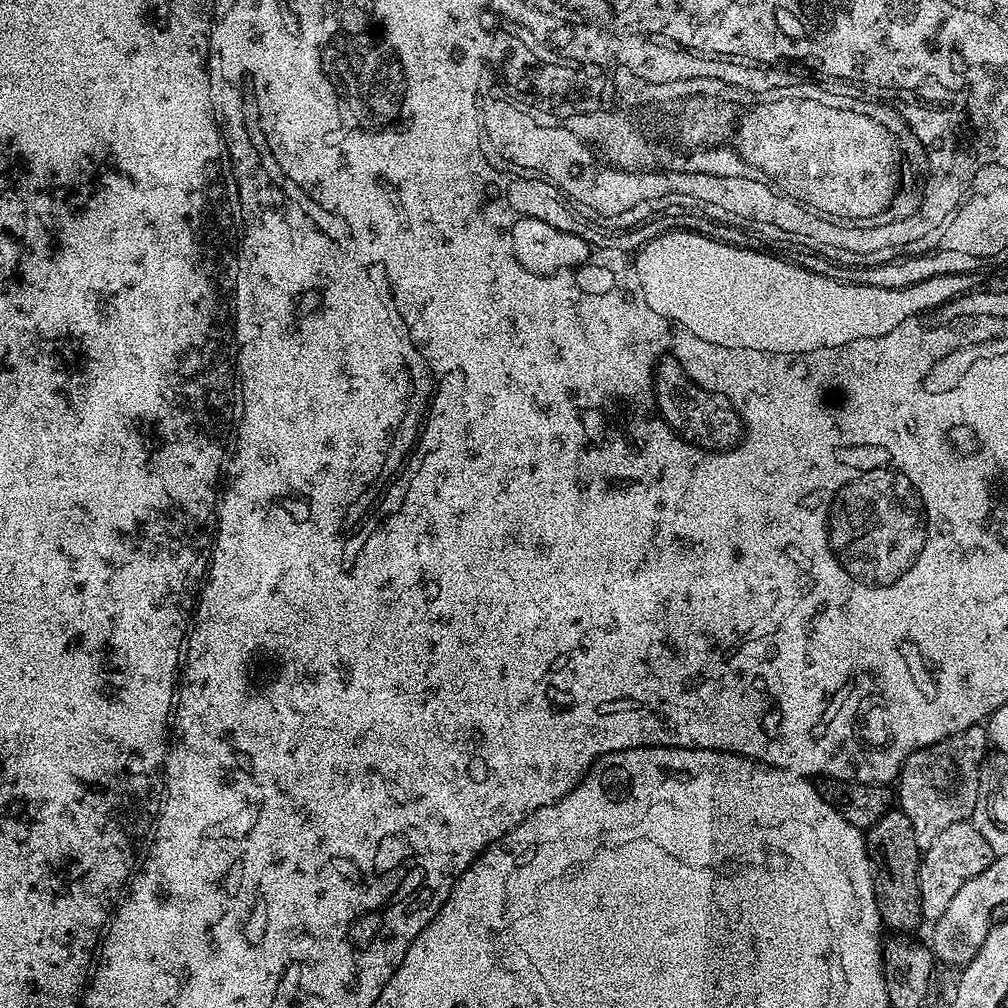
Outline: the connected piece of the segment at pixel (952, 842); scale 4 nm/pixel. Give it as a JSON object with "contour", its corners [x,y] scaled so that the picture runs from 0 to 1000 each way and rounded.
{"contour":[[[957,815],[938,819],[931,831],[921,841],[916,842],[913,855],[913,874],[911,883],[915,891],[915,910],[918,914],[928,915],[928,913],[938,904],[938,899],[942,899],[942,891],[962,875],[978,859],[982,859],[986,852],[986,846],[982,843],[982,835],[974,831],[974,827],[968,822],[967,817]]]}

